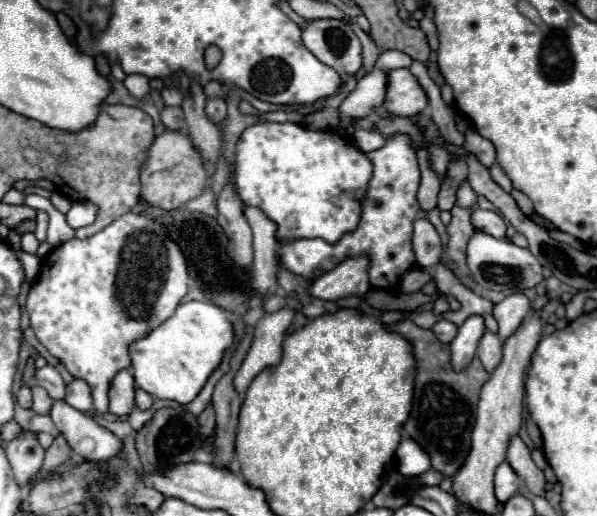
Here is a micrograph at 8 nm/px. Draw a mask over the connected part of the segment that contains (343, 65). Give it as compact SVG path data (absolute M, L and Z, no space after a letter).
M310 21L302 29L302 41L306 49L312 51L318 61L332 67L342 81L348 81L348 77L356 75L362 67L360 41L352 27L344 21Z

